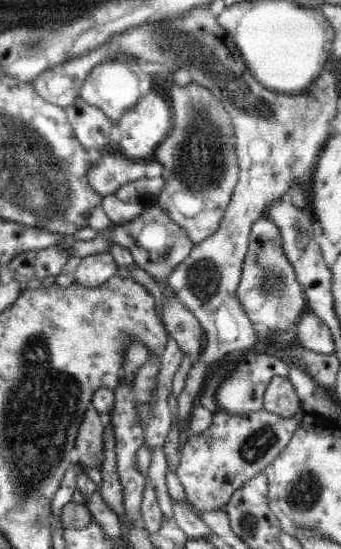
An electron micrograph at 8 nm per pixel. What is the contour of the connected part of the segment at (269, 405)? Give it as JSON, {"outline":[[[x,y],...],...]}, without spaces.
{"outline":[[[275,376],[264,393],[263,408],[284,418],[293,416],[301,401],[291,380],[287,376]]]}

